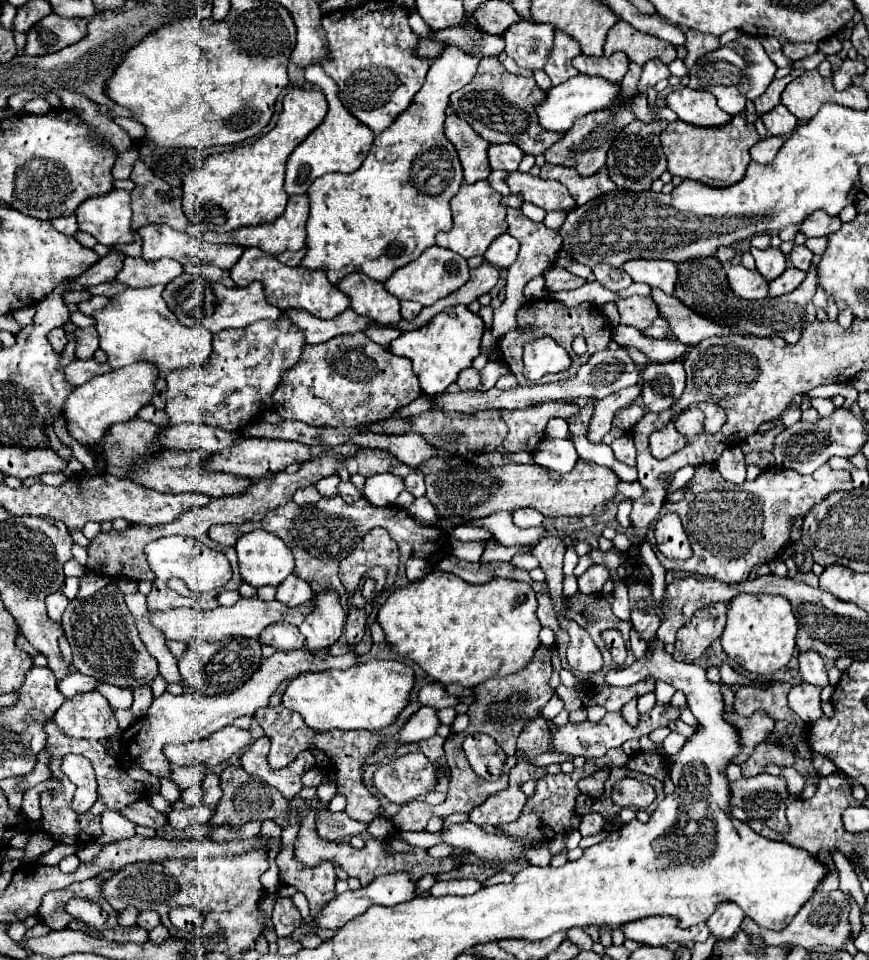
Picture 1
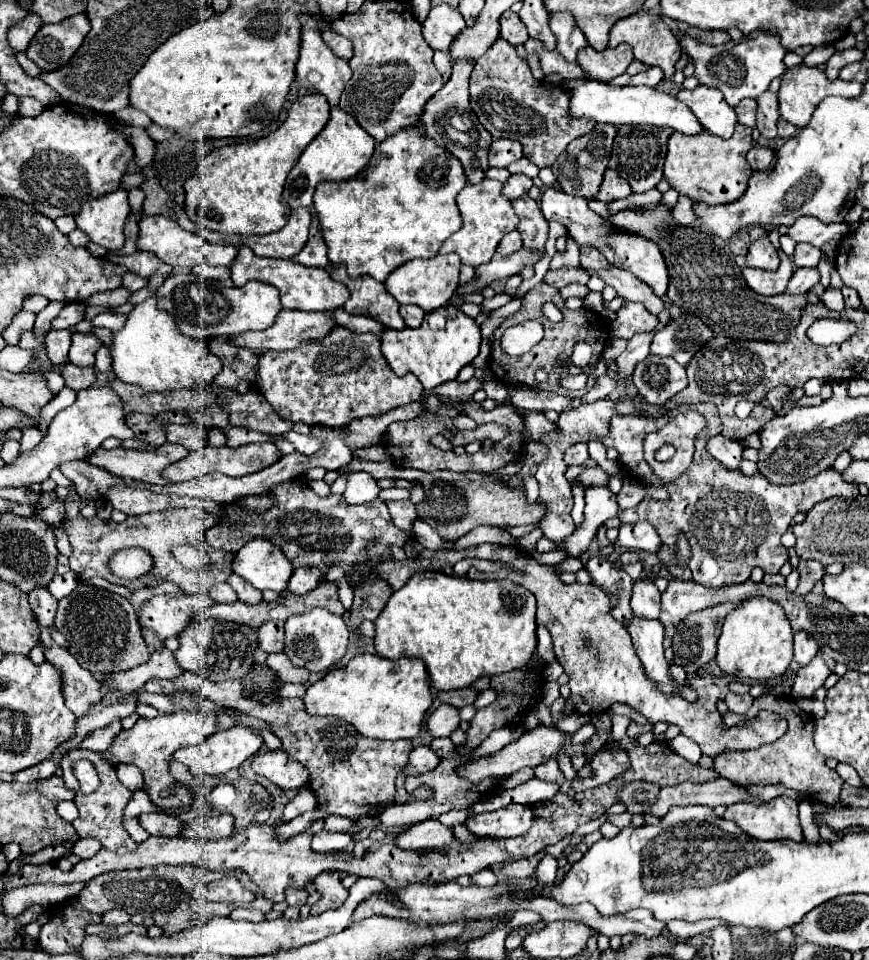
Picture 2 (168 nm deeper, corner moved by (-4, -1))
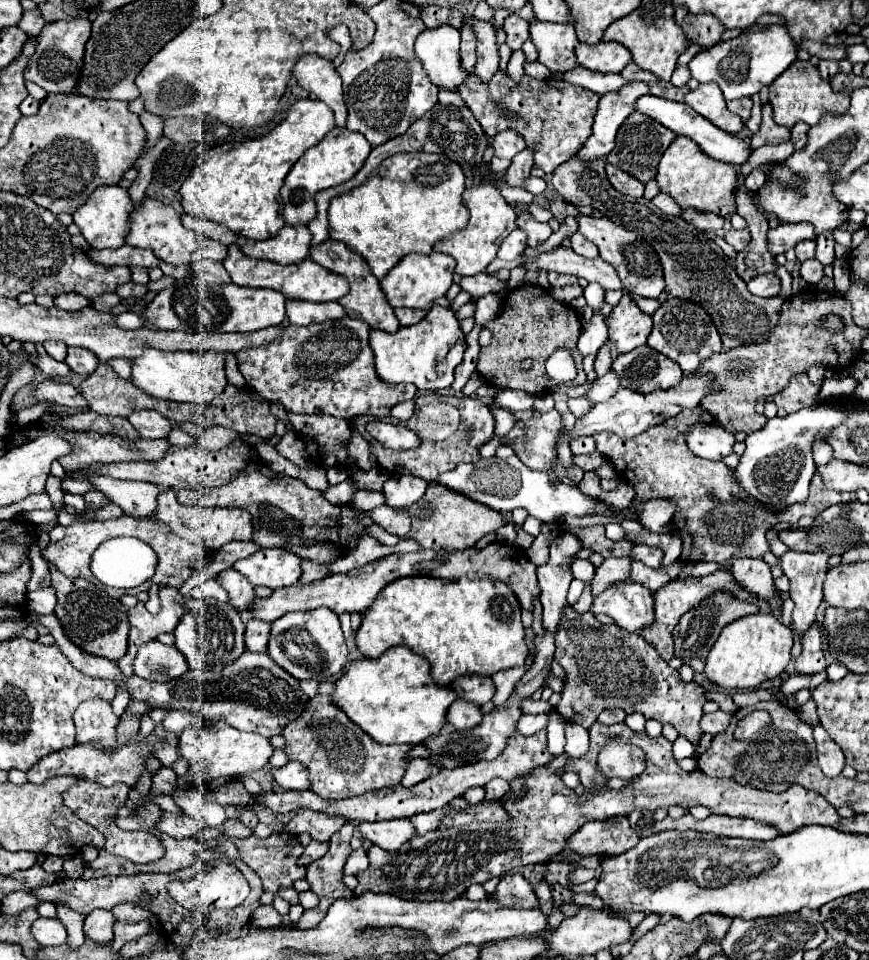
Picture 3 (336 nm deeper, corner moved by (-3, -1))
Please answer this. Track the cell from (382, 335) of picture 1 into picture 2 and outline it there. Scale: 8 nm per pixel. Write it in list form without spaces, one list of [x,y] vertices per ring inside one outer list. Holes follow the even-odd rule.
[[[335,309],[333,311],[335,319],[339,325],[351,329],[353,333],[373,333],[373,335],[383,335],[383,331],[387,331],[387,327],[383,327],[381,323],[375,323],[375,319],[371,317],[363,317],[363,315],[347,315],[343,309]]]

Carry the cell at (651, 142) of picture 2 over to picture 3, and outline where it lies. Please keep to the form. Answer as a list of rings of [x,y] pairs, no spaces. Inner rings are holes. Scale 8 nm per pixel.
[[[634,111],[628,115],[626,123],[622,123],[622,127],[618,129],[618,139],[616,139],[616,147],[614,151],[608,155],[608,163],[620,167],[622,171],[634,175],[636,179],[642,179],[642,183],[648,183],[650,179],[654,179],[656,175],[656,167],[660,163],[662,153],[668,149],[668,145],[674,141],[676,133],[672,133],[670,129],[666,129],[664,125],[656,123],[654,119]]]

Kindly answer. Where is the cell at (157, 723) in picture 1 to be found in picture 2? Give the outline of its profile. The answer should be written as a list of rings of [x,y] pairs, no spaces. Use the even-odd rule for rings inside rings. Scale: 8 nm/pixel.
[[[229,709],[223,711],[211,711],[211,713],[203,713],[203,711],[173,711],[173,713],[159,713],[153,719],[139,719],[135,723],[133,729],[123,729],[109,753],[105,753],[103,757],[111,763],[111,765],[119,765],[119,763],[133,763],[141,769],[143,779],[145,779],[145,787],[147,787],[147,795],[151,797],[151,801],[159,807],[191,807],[195,803],[195,795],[193,791],[179,783],[171,771],[169,771],[169,759],[175,753],[175,749],[185,747],[185,745],[199,745],[207,735],[213,735],[217,731],[217,719],[221,715],[229,715]],[[163,791],[171,791],[169,797],[161,797]]]

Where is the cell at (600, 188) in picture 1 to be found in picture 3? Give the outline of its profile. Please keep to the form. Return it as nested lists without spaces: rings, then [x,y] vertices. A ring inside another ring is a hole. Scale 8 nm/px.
[[[606,163],[606,175],[608,175],[608,181],[614,185],[616,191],[630,195],[630,197],[642,197],[644,195],[644,183],[640,183],[630,173]]]

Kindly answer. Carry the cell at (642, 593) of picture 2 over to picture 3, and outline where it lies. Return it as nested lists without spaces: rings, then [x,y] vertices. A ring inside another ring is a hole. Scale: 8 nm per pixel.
[[[632,561],[632,571],[630,571],[630,575],[632,575],[634,583],[642,583],[644,587],[648,587],[648,589],[654,593],[654,591],[658,591],[662,585],[666,585],[668,581],[676,579],[678,573],[682,571],[682,567],[684,567],[682,561],[680,561],[680,565],[674,563],[674,565],[666,567],[666,569],[652,569],[652,567],[644,565],[642,561]]]

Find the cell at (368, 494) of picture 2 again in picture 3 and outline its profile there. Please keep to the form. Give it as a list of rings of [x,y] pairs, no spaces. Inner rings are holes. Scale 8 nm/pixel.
[[[344,481],[344,483],[338,483],[338,485],[332,485],[328,487],[326,491],[322,491],[322,497],[334,505],[346,505],[350,501],[350,497],[354,495],[356,487],[354,483],[350,481]]]

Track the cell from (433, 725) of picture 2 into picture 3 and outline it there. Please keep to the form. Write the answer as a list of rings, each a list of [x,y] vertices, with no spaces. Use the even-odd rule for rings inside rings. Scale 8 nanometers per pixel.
[[[456,699],[448,709],[448,723],[456,729],[472,729],[482,723],[482,711],[480,705]]]

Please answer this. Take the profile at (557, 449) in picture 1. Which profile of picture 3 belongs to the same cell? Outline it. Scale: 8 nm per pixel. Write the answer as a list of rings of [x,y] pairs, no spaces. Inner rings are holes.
[[[578,437],[570,443],[570,449],[572,453],[576,455],[582,455],[582,453],[594,453],[596,451],[596,441],[594,437]]]

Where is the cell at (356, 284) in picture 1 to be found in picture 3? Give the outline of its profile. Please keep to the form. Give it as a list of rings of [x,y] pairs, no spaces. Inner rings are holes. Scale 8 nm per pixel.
[[[326,239],[324,243],[312,247],[310,259],[316,261],[318,265],[326,267],[328,271],[340,273],[340,275],[344,275],[348,279],[350,291],[348,291],[348,295],[344,295],[342,299],[338,299],[338,303],[344,307],[344,311],[346,311],[346,315],[350,319],[366,321],[372,329],[380,329],[380,331],[388,331],[388,333],[394,333],[400,327],[400,323],[398,323],[398,319],[394,315],[394,309],[386,303],[386,297],[384,297],[384,293],[382,293],[382,289],[378,285],[378,279],[372,275],[370,265],[366,263],[366,259],[360,253],[348,249],[342,241]]]

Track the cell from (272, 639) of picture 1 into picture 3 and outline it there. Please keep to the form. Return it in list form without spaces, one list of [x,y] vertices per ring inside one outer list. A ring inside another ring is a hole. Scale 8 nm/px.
[[[258,619],[246,621],[244,643],[246,643],[246,649],[248,649],[248,651],[264,653],[264,651],[266,651],[266,639],[268,639],[268,637],[270,637],[270,623],[258,621]]]

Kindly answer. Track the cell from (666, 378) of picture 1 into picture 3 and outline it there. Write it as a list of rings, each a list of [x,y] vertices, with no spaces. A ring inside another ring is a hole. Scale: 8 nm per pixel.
[[[648,345],[618,355],[612,361],[612,371],[618,375],[620,387],[628,387],[638,393],[670,389],[682,381],[682,369],[678,363]]]

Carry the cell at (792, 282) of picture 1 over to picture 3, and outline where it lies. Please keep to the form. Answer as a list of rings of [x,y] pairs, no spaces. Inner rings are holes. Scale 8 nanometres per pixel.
[[[806,259],[806,261],[802,263],[802,267],[800,267],[800,275],[802,275],[802,279],[804,279],[806,283],[816,285],[816,283],[824,277],[824,273],[822,273],[822,263],[820,263],[818,259]]]

